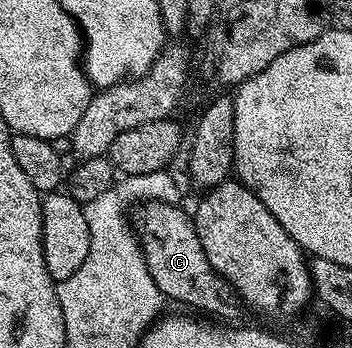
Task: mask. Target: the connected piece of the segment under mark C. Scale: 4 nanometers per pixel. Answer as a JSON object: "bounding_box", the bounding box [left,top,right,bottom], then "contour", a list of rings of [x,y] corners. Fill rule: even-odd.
{"bounding_box":[137,202,241,320],"contour":[[[149,202],[142,207],[139,214],[139,226],[137,222],[137,237],[139,245],[143,247],[145,264],[153,276],[153,284],[163,293],[164,299],[175,302],[184,302],[195,310],[204,310],[204,315],[215,320],[235,320],[241,307],[239,293],[234,290],[230,282],[227,282],[209,264],[205,256],[205,248],[201,248],[201,240],[197,236],[195,219],[190,213],[182,210],[182,205],[170,202]]]}

